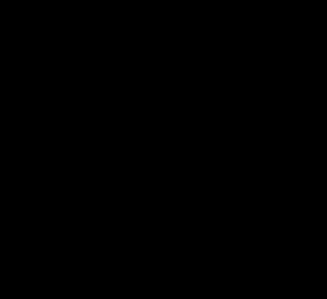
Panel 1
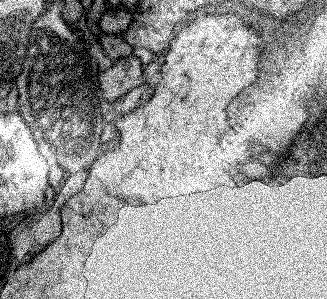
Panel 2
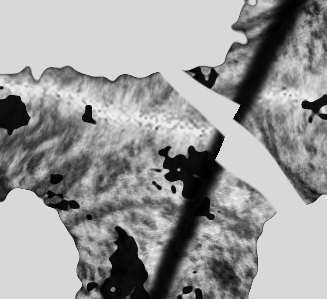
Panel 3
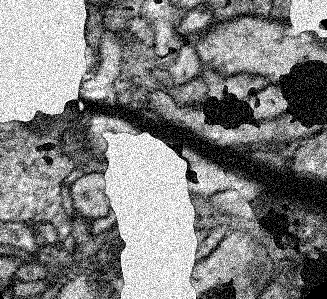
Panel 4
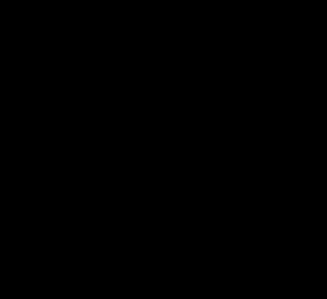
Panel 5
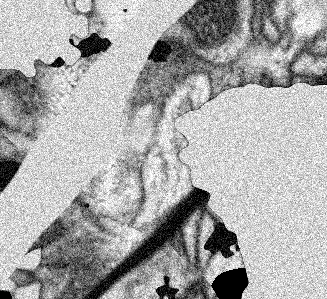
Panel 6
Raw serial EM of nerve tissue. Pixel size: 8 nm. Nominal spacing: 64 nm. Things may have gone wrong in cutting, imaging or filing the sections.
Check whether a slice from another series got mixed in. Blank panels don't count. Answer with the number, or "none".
3

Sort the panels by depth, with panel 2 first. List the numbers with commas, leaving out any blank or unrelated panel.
2, 4, 6

